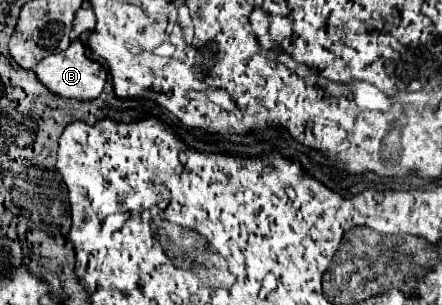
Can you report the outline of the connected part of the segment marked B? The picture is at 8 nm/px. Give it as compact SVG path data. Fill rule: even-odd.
M75 39L65 51L57 55L49 55L43 59L37 67L35 73L43 85L49 87L49 91L57 93L59 97L75 97L75 99L95 99L101 95L107 77L103 71L103 65L87 57L87 45L81 39Z

